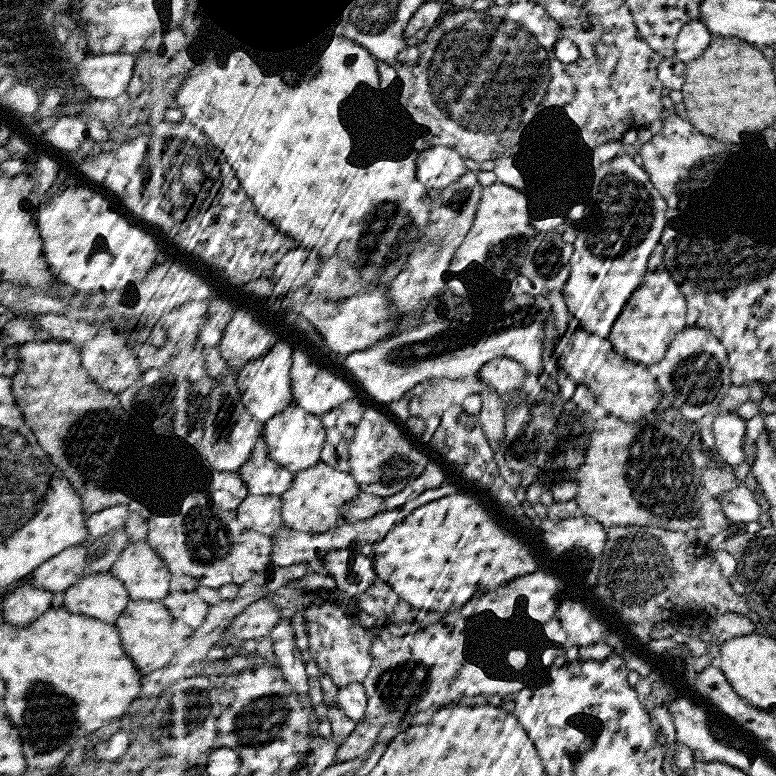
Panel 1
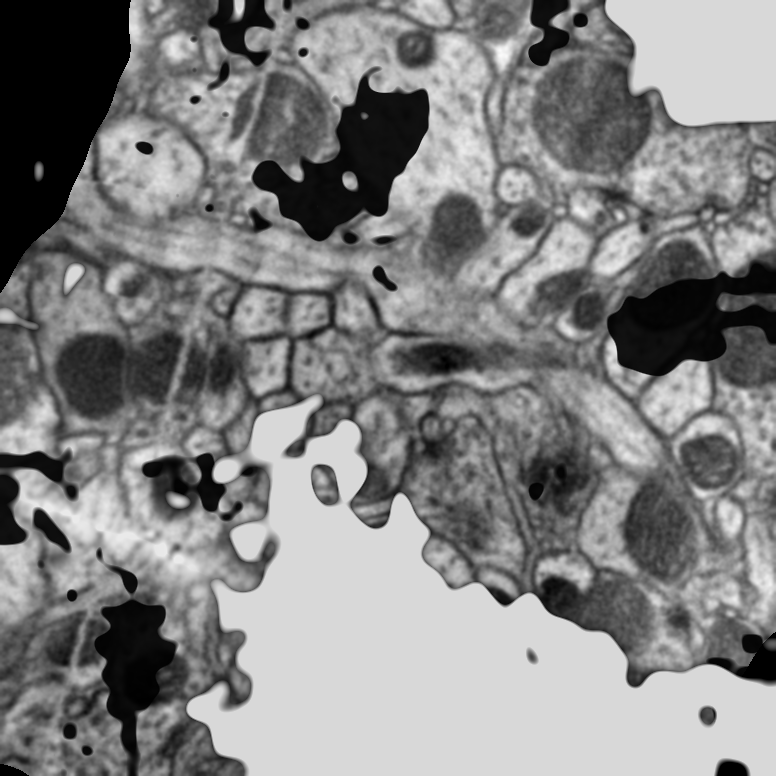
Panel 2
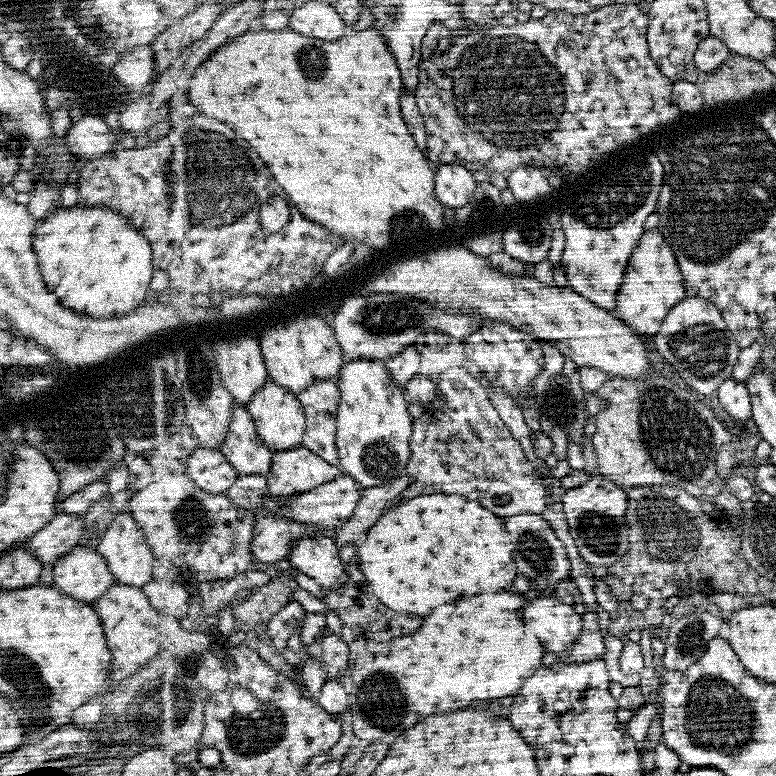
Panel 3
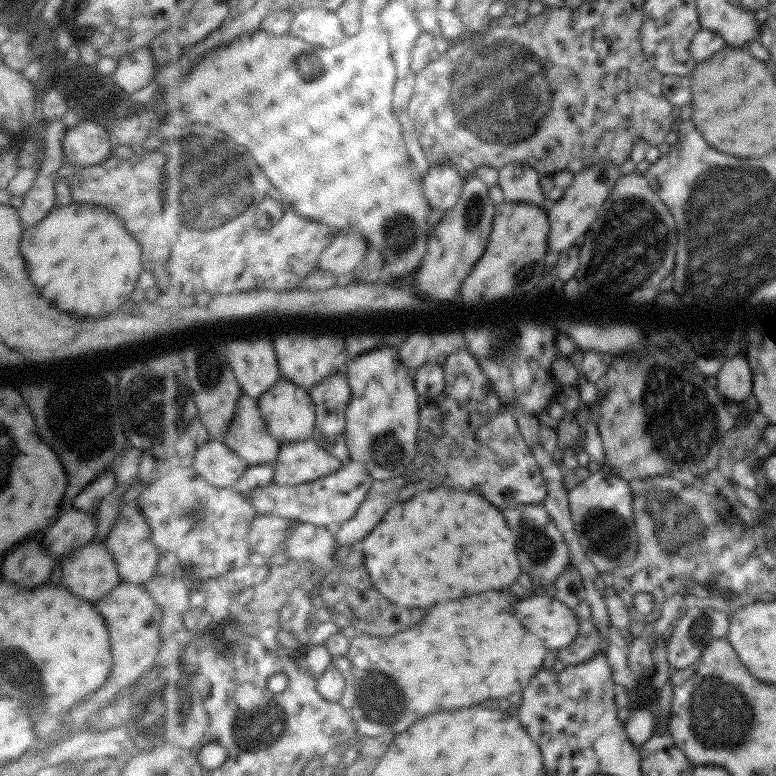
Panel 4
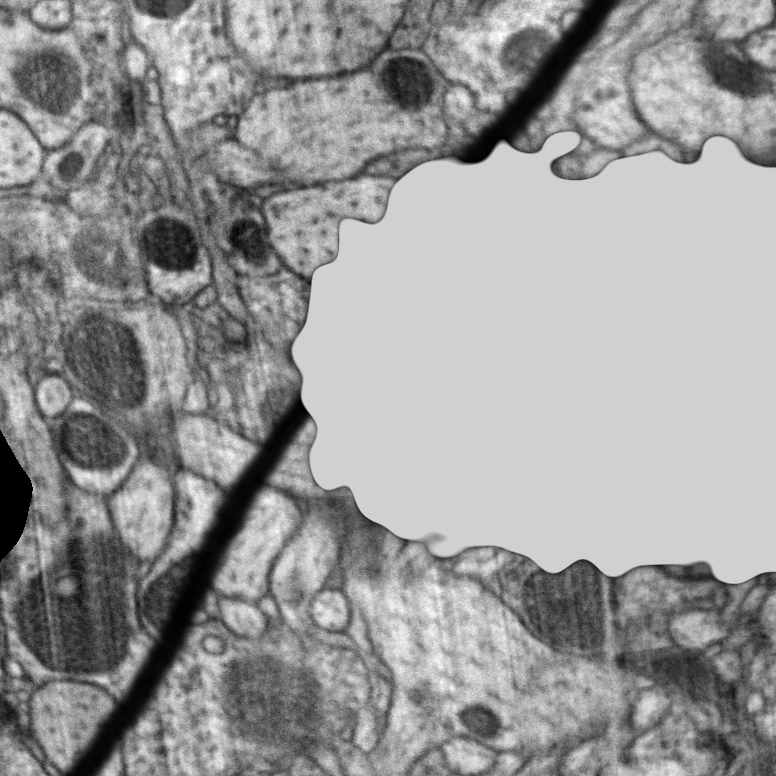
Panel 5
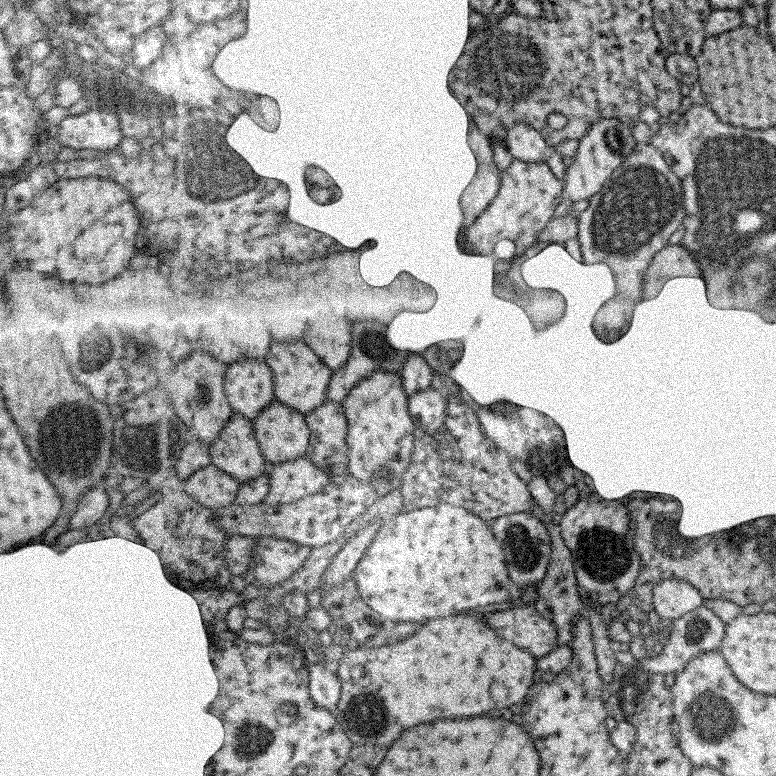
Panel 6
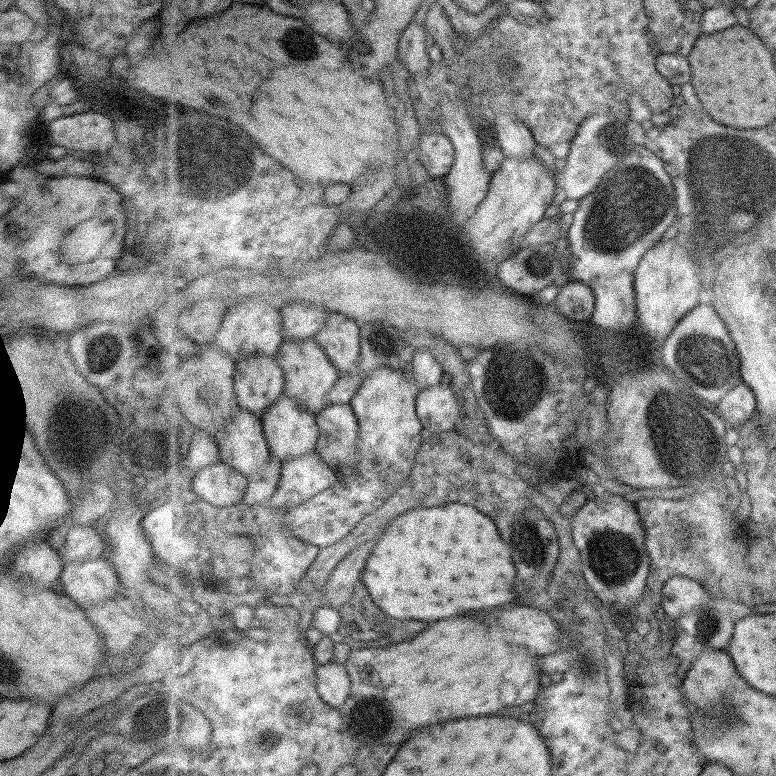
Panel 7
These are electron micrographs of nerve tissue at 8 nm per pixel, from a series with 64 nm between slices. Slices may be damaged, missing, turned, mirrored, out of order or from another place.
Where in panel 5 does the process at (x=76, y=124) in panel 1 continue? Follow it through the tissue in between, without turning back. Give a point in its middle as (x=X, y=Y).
(x=696, y=629)

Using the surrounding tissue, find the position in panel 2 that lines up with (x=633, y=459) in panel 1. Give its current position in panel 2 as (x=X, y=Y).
(x=634, y=515)

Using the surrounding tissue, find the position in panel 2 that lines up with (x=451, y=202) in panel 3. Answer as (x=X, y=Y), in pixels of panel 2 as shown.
(x=506, y=199)

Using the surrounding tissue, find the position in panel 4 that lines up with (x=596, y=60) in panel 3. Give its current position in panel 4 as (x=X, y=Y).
(x=587, y=56)

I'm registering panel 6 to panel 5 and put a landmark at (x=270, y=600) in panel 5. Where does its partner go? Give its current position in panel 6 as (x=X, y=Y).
(x=500, y=164)

